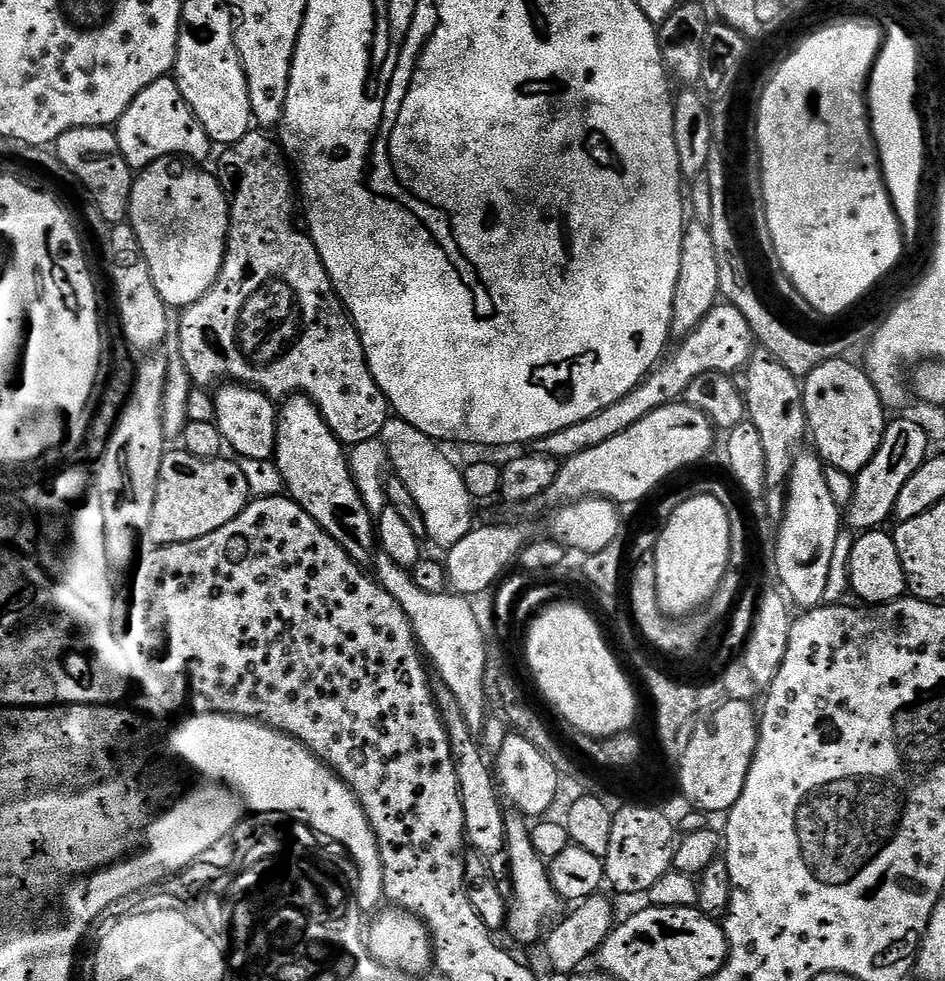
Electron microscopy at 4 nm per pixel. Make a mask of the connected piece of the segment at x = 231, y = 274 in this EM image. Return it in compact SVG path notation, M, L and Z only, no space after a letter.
M253 130L248 132L241 140L227 145L226 150L220 156L220 172L218 179L220 187L230 196L230 227L228 230L228 246L224 253L224 265L220 271L220 277L214 282L214 286L198 302L194 302L190 307L183 309L180 316L180 349L178 354L183 358L185 366L192 378L193 385L212 384L219 385L221 382L232 381L238 384L246 384L260 389L266 395L273 398L287 398L293 394L303 394L320 407L324 421L330 426L340 442L346 446L355 446L362 442L377 439L390 419L390 405L382 394L378 382L374 382L374 374L370 374L370 366L366 362L364 347L360 341L358 330L354 326L352 317L348 315L348 310L344 303L340 301L340 296L332 285L330 274L314 246L312 237L307 231L298 229L292 225L292 188L294 192L294 172L282 151L281 145L275 139L267 136L267 131Z

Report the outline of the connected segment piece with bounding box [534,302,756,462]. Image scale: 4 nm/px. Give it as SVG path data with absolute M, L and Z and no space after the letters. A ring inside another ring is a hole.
M727 302L717 303L702 323L677 344L680 345L676 349L675 347L671 349L672 357L670 352L667 358L661 359L647 377L640 381L639 386L630 390L630 394L618 398L618 402L606 406L606 410L598 410L598 414L590 418L582 422L574 422L574 426L562 426L562 430L554 430L554 434L543 436L535 441L535 451L539 455L552 456L556 461L563 462L582 454L582 450L602 446L602 442L622 434L622 430L630 430L634 422L642 422L646 414L667 404L677 403L699 375L712 372L731 374L743 369L751 359L756 346L755 336L746 318L743 318L740 310Z

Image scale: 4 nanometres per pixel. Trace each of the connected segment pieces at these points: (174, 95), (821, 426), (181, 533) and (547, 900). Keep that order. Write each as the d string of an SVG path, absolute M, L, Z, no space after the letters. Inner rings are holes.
M175 79L155 80L122 114L122 118L114 126L118 146L126 158L126 162L134 170L143 170L154 162L169 158L187 158L192 162L204 160L214 151L211 138L206 134L202 122L190 110L186 98L178 90Z
M837 358L822 362L818 370L803 377L804 413L808 419L810 444L817 456L829 468L837 468L846 475L855 478L878 454L878 446L882 446L882 434L886 423L886 409L878 398L878 390L874 390L874 382L870 382L867 372L859 363L851 364L848 358Z
M187 450L180 452L165 451L162 460L162 470L159 474L158 498L154 500L154 514L150 514L150 536L156 539L157 545L181 544L194 538L202 538L214 530L222 530L226 522L238 518L252 496L252 488L248 484L248 475L235 459L205 458L195 456Z
M520 814L512 815L507 817L506 854L512 866L512 890L515 895L510 898L506 932L509 932L520 944L532 944L539 938L540 931L542 936L545 931L544 923L562 907L562 901L556 895L552 880L548 877L548 864L534 848L529 821Z

